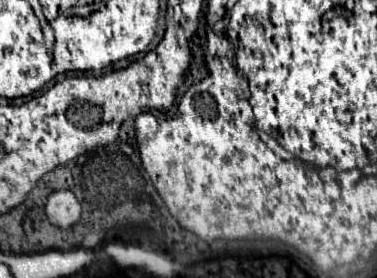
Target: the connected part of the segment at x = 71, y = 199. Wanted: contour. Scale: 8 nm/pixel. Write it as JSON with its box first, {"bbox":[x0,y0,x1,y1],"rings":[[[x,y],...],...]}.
{"bbox":[45,190,81,228],"rings":[[[55,190],[45,204],[45,214],[59,228],[73,226],[81,216],[81,204],[71,190]]]}

